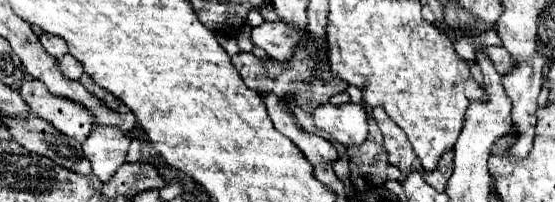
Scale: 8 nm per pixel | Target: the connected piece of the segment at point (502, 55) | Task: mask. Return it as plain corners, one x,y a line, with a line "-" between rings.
486,47
486,53
490,55
490,59
500,75
504,75
510,69
510,53
504,47

